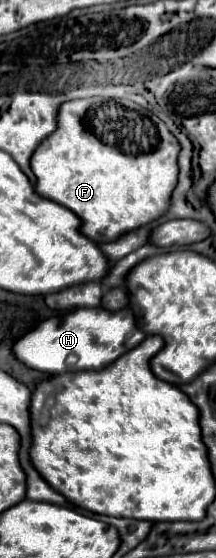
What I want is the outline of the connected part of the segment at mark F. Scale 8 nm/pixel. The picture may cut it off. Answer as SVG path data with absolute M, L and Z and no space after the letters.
M86 97L60 105L56 131L36 147L30 157L30 167L36 175L36 193L40 193L40 197L52 199L76 213L82 223L80 233L94 243L110 243L166 211L178 179L178 153L180 145L176 137L152 111L128 99Z

